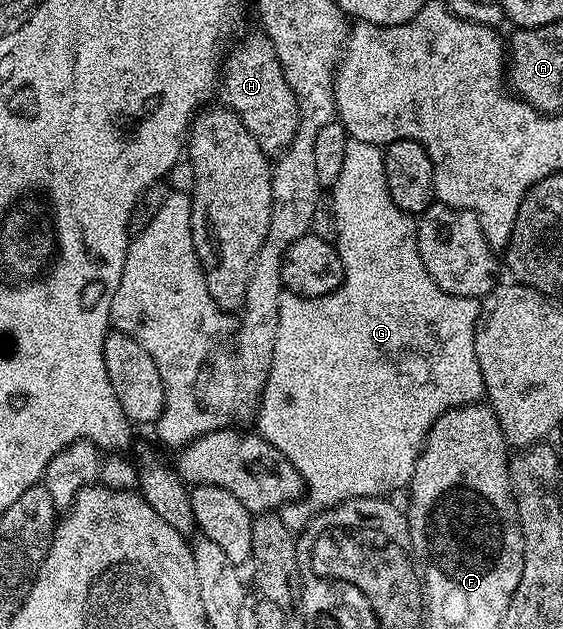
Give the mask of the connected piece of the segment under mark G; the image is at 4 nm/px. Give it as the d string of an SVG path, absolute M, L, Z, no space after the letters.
M350 139L346 143L346 160L342 162L342 175L338 175L338 183L332 186L330 194L337 220L337 239L334 244L342 259L344 281L336 288L336 292L325 297L300 297L287 291L280 296L278 339L274 343L274 359L262 402L262 413L268 416L268 421L258 426L258 432L271 445L278 447L278 451L282 451L286 459L290 459L290 463L298 470L309 488L321 487L324 491L345 491L344 495L350 499L384 497L402 488L403 485L404 488L411 486L414 467L418 463L432 424L448 409L479 402L485 396L482 371L479 370L478 358L475 355L476 326L481 302L475 297L450 295L442 291L442 287L438 287L434 279L430 279L418 255L416 221L400 210L394 199L390 199L390 191L386 187L384 149L381 146Z

